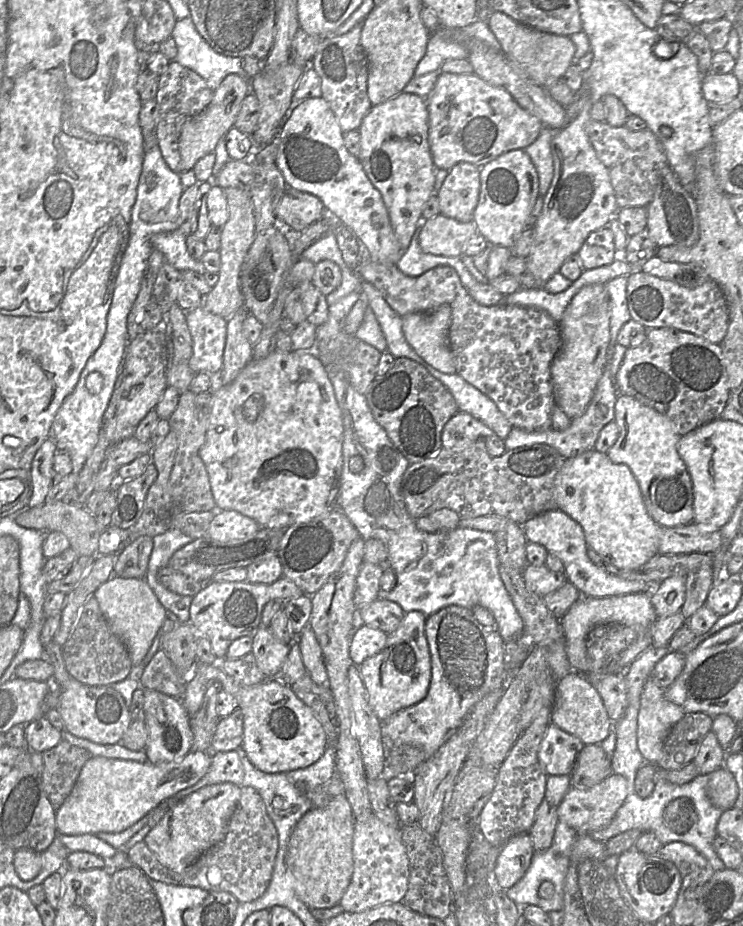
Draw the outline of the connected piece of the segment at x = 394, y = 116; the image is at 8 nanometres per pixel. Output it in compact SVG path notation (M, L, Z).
M401 92L379 105L372 106L358 131L361 146L358 159L373 186L381 193L394 234L405 252L425 204L433 194L438 170L433 163L428 144L426 99Z

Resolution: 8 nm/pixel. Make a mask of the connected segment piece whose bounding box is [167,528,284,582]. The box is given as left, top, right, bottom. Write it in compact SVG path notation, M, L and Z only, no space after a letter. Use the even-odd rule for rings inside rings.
M260 528L253 536L230 542L219 542L208 536L194 539L177 550L169 560L169 568L200 582L211 581L214 574L230 568L246 568L249 565L277 556L284 529Z

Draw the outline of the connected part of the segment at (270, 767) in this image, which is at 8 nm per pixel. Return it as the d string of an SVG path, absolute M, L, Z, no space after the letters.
M194 663L194 670L208 683L217 684L218 687L231 694L238 703L238 708L243 714L243 740L241 748L249 761L258 770L264 773L283 773L304 769L317 762L329 746L329 740L318 718L291 690L282 683L280 676L267 679L263 683L254 686L244 686L227 675L220 666Z

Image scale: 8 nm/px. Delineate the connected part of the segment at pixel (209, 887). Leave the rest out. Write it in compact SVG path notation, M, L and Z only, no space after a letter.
M240 786L240 789L240 799L223 840L203 853L184 871L175 872L162 865L144 841L123 848L132 866L140 869L150 880L176 886L199 887L208 892L228 892L239 903L251 902L262 896L272 877L278 849L277 831L258 792L252 787Z

